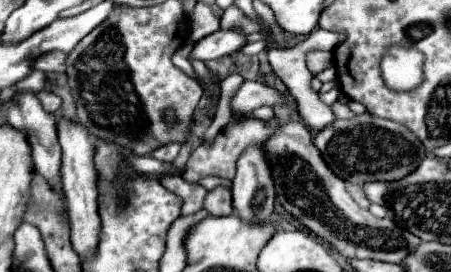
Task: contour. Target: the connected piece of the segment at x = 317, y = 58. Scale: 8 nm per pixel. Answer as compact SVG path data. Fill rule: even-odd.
M310 52L308 56L306 56L306 62L308 62L308 70L310 70L310 74L312 76L316 76L316 74L320 74L322 70L326 70L328 66L332 66L334 64L334 54L332 52Z

